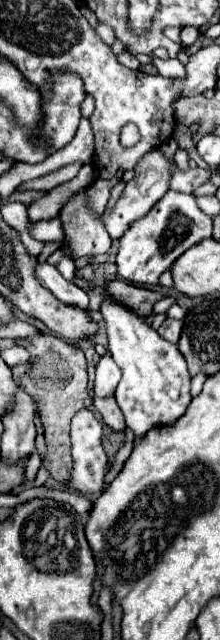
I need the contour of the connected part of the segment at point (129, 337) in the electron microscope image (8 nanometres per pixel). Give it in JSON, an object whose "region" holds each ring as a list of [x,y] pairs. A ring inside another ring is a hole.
{"region":[[[112,299],[102,301],[102,315],[108,329],[108,351],[122,369],[116,403],[124,413],[128,429],[134,431],[136,439],[142,439],[154,427],[176,423],[190,403],[190,373],[178,347],[162,339],[136,313]]]}

